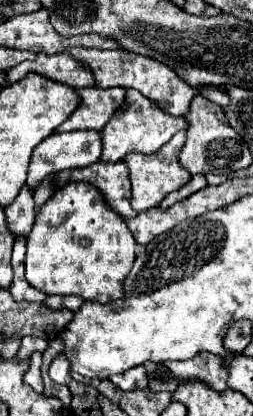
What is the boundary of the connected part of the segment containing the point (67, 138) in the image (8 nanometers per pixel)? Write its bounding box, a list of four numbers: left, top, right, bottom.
[28,131,102,189]

